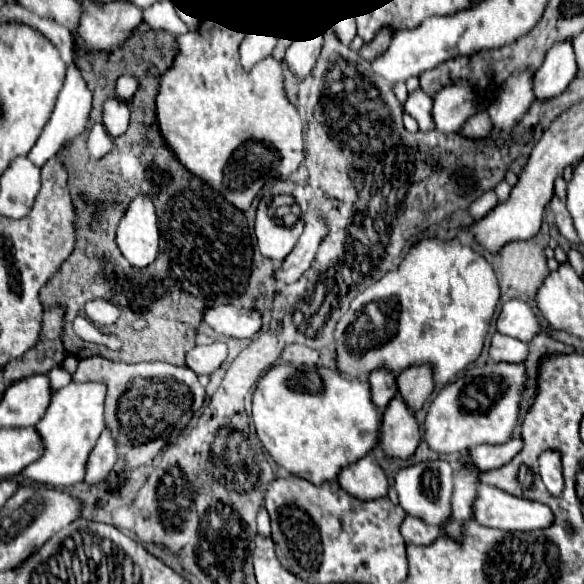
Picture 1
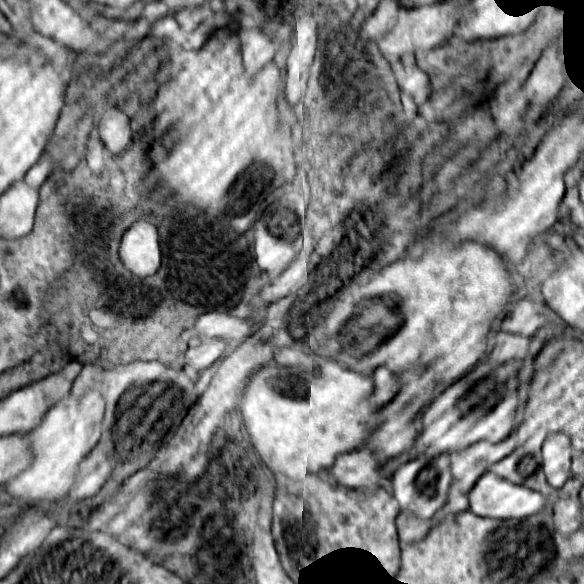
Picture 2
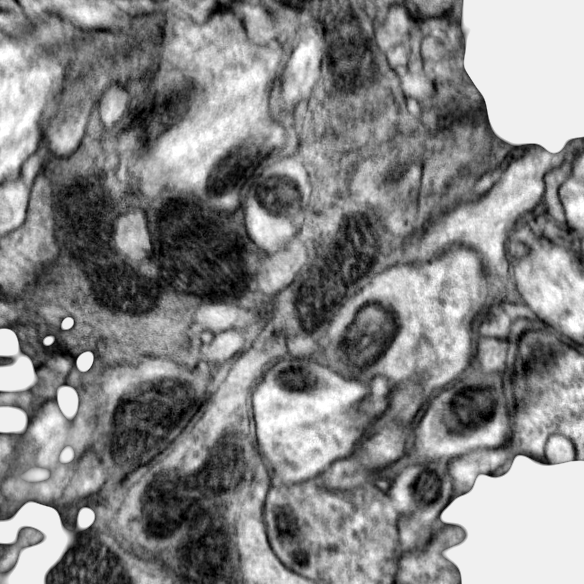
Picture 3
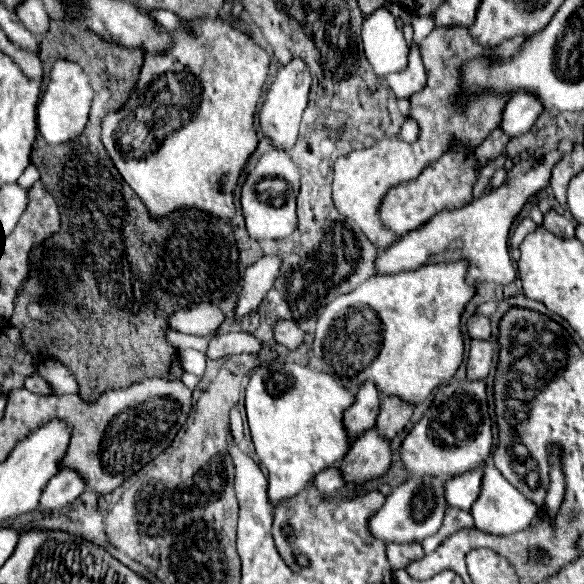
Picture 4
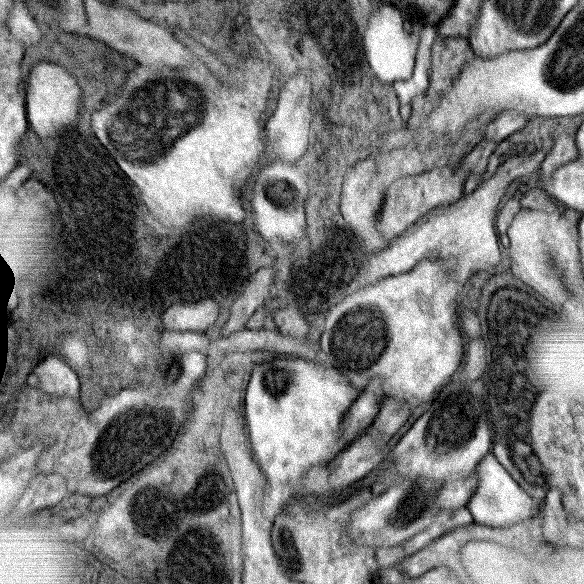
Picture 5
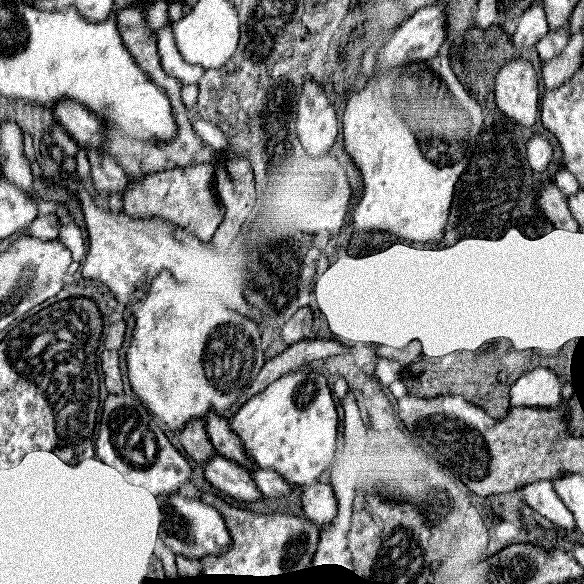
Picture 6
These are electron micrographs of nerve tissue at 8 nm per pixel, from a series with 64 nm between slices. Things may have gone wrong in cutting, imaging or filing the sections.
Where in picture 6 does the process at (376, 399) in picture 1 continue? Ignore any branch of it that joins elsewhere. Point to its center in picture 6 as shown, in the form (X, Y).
(226, 444)

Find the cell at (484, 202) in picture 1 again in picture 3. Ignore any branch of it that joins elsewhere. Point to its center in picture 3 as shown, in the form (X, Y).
(487, 181)

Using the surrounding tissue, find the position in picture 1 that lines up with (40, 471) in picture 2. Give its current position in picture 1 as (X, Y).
(44, 463)

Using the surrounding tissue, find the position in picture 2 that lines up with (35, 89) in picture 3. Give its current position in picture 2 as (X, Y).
(31, 109)

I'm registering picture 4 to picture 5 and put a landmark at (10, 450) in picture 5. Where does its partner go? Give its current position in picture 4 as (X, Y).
(13, 452)

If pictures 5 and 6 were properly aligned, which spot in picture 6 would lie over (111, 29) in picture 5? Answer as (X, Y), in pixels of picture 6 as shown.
(460, 17)

